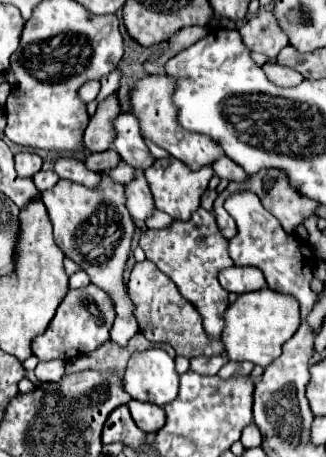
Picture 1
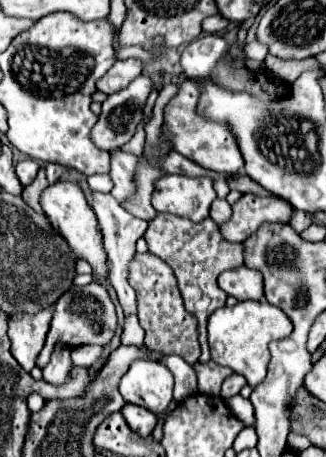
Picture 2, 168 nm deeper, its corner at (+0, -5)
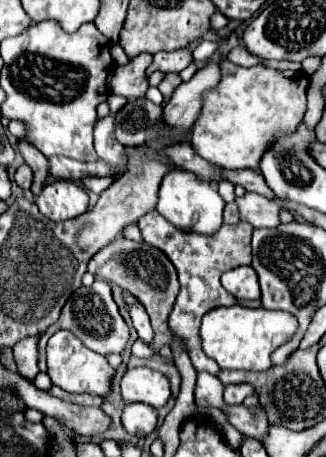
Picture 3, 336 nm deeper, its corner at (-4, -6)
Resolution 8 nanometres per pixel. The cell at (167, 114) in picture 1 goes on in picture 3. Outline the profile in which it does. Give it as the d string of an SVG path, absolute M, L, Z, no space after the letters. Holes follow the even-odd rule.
M228 59L220 61L222 67L222 81L218 87L204 95L204 107L200 117L192 127L190 143L206 161L224 167L224 169L254 169L258 167L266 149L276 143L280 137L288 135L302 123L302 115L306 111L306 89L308 89L308 75L302 71L276 71L266 69L262 65L256 67L238 67Z

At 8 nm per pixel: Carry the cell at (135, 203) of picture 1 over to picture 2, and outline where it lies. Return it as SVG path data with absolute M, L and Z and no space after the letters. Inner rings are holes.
M120 150L112 152L110 176L114 182L112 196L118 202L126 202L126 198L134 196L134 174L138 170L138 158L134 154L126 154Z

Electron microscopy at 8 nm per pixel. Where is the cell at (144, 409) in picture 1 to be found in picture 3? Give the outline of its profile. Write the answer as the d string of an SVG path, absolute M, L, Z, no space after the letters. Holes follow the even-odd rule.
M128 403L124 413L122 413L122 425L130 435L136 437L146 437L150 435L156 425L156 411L150 405L142 405L142 403Z

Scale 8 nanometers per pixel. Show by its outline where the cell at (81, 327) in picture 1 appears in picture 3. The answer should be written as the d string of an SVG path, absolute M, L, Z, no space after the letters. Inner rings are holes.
M96 279L90 287L80 287L78 291L74 291L74 295L66 301L66 307L62 309L58 323L50 325L46 329L46 333L40 335L40 341L38 341L38 367L40 367L40 371L46 371L46 341L60 329L72 331L88 349L92 349L100 355L122 353L126 343L128 343L128 337L130 337L130 329L128 329L126 321L122 319L122 315L118 313L118 307L112 299L110 285L104 279Z

